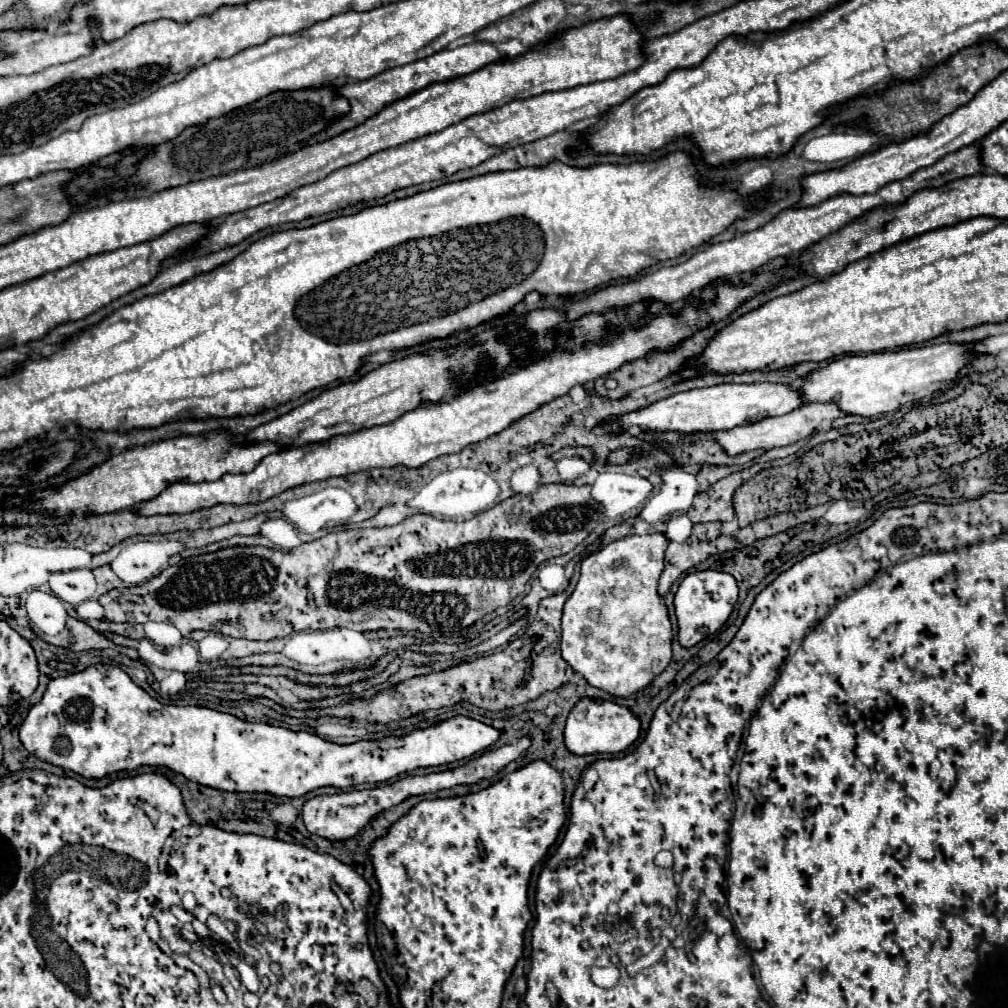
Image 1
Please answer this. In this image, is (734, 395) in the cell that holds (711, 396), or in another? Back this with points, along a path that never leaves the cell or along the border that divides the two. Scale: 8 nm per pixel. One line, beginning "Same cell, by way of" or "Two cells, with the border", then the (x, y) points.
Same cell, by way of (720, 402)

